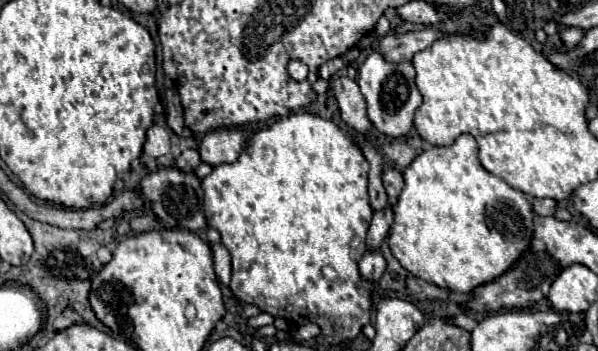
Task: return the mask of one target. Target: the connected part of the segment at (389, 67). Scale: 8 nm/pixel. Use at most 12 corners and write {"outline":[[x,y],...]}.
{"outline":[[374,50],[356,82],[382,134],[410,132],[422,96],[410,62]]}

